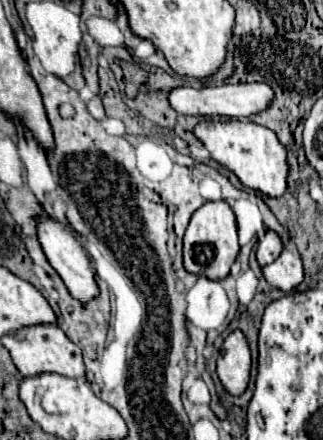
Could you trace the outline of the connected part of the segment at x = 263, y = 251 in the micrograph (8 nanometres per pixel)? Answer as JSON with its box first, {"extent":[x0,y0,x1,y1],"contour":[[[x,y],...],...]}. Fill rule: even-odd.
{"extent":[256,230,282,266],"contour":[[[268,230],[264,234],[264,238],[258,242],[258,248],[256,248],[258,264],[266,266],[266,264],[274,262],[280,254],[282,254],[282,240],[274,230]]]}

